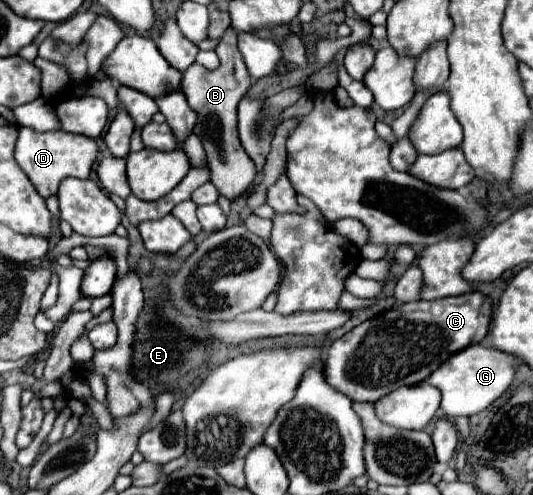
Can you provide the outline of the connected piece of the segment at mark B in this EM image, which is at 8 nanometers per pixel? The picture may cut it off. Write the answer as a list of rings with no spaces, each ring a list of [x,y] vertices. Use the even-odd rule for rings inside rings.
[[[229,25],[229,31],[221,35],[219,45],[217,45],[217,55],[221,59],[221,65],[213,71],[193,63],[189,71],[183,73],[183,83],[181,89],[189,101],[189,105],[197,113],[197,125],[195,133],[201,135],[203,149],[207,153],[207,165],[211,169],[211,183],[217,187],[221,195],[227,199],[239,197],[243,191],[253,187],[253,179],[257,175],[255,163],[249,159],[245,149],[239,143],[237,135],[237,103],[241,97],[247,93],[251,87],[251,77],[247,73],[247,67],[243,63],[243,57],[237,49],[237,29]]]

